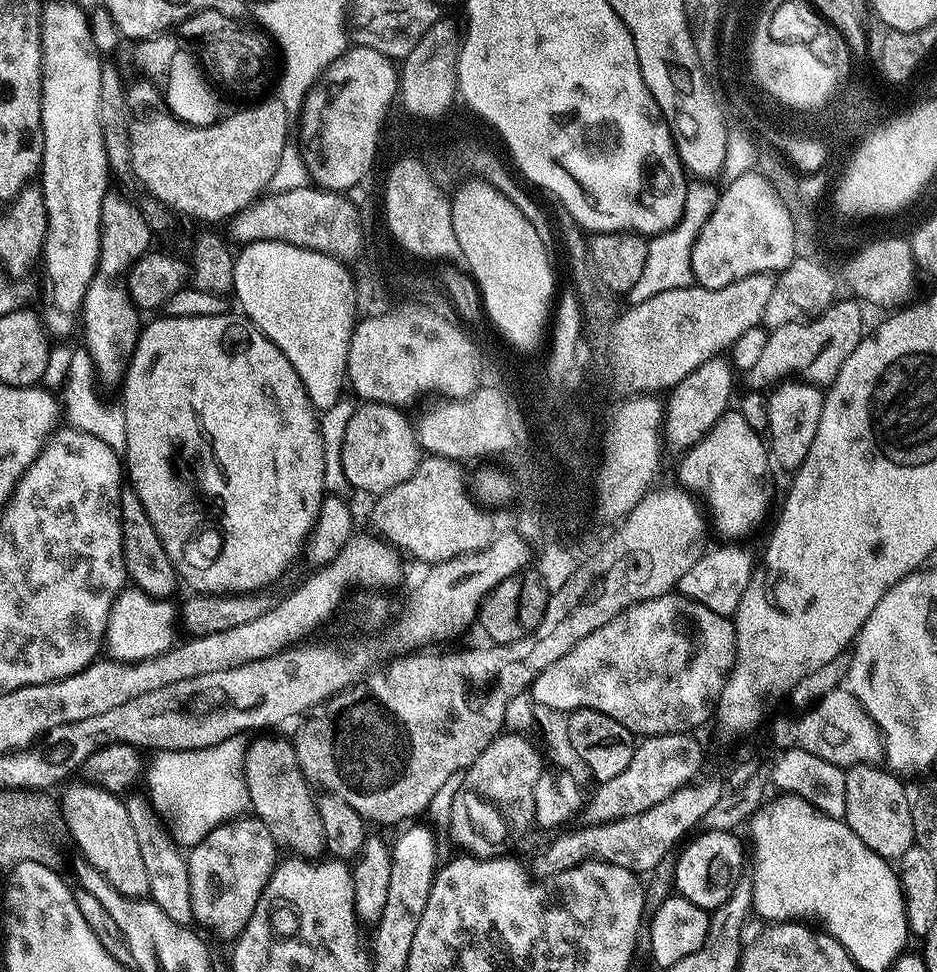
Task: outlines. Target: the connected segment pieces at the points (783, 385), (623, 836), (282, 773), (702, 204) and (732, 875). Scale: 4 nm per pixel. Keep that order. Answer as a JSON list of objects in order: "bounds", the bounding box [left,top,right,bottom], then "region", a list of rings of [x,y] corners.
[{"bounds":[766,382,824,473],"region":[[[781,382],[767,393],[768,426],[766,447],[768,467],[773,473],[795,473],[806,458],[806,450],[814,440],[814,430],[824,405],[824,392],[807,382]]]},{"bounds":[528,782,722,881],"region":[[[701,782],[684,785],[679,788],[674,794],[663,800],[658,806],[652,806],[650,810],[643,811],[642,814],[630,815],[626,819],[613,820],[608,824],[599,825],[585,825],[574,832],[568,832],[560,835],[556,840],[555,838],[549,843],[547,848],[541,849],[535,856],[530,864],[528,864],[529,875],[535,881],[548,880],[552,876],[556,876],[562,870],[572,869],[575,865],[584,863],[585,860],[591,858],[601,859],[608,864],[622,866],[623,869],[628,869],[637,874],[648,874],[656,868],[658,862],[665,859],[674,849],[672,849],[676,842],[695,825],[696,827],[703,823],[707,811],[718,802],[720,793],[722,791],[721,785],[710,784],[708,782]]]},{"bounds":[244,738,326,862],"region":[[[264,738],[258,741],[253,748],[251,745],[244,757],[244,781],[248,787],[248,803],[251,811],[254,813],[255,819],[260,820],[270,830],[277,849],[289,848],[292,851],[289,853],[293,857],[311,862],[325,855],[326,834],[322,830],[322,814],[318,807],[318,800],[316,796],[312,797],[313,789],[298,766],[296,746],[291,739]]]},{"bounds":[626,180,719,305],"region":[[[692,180],[688,183],[686,201],[683,202],[683,213],[680,220],[668,232],[651,237],[648,243],[648,252],[643,264],[640,277],[634,286],[626,293],[628,302],[633,305],[646,301],[654,294],[666,289],[678,289],[693,285],[692,252],[693,244],[701,233],[702,226],[709,220],[717,205],[719,191],[706,180]]]},{"bounds":[674,831,746,910],"region":[[[731,831],[699,833],[700,837],[692,841],[684,850],[676,856],[676,879],[674,888],[679,895],[685,896],[690,902],[697,904],[699,908],[715,910],[725,904],[732,896],[732,889],[741,879],[740,871],[746,868],[746,848],[740,845],[740,840]]]}]

